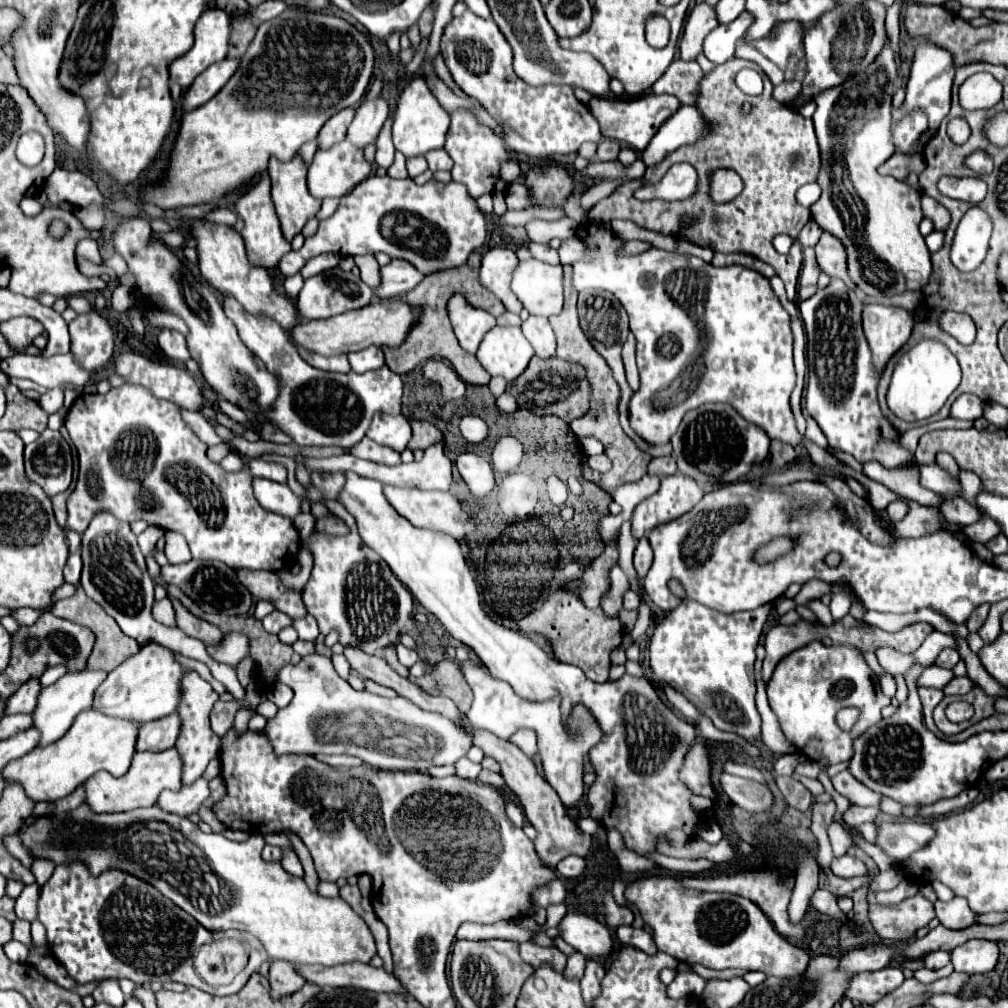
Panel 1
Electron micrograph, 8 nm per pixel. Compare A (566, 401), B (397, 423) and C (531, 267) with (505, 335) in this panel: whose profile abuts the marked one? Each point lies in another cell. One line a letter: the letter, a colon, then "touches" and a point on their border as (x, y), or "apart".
A: touches (524, 370)
B: apart
C: apart

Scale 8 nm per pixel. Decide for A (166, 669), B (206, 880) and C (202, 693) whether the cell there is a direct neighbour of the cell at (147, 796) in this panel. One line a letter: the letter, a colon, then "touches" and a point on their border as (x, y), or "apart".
A: apart
B: touches (116, 812)
C: touches (181, 764)

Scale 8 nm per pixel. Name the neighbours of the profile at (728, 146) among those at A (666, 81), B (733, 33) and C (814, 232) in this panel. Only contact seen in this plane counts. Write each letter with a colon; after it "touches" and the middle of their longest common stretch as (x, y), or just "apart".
A: touches (698, 89)
B: touches (725, 61)
C: touches (799, 233)

